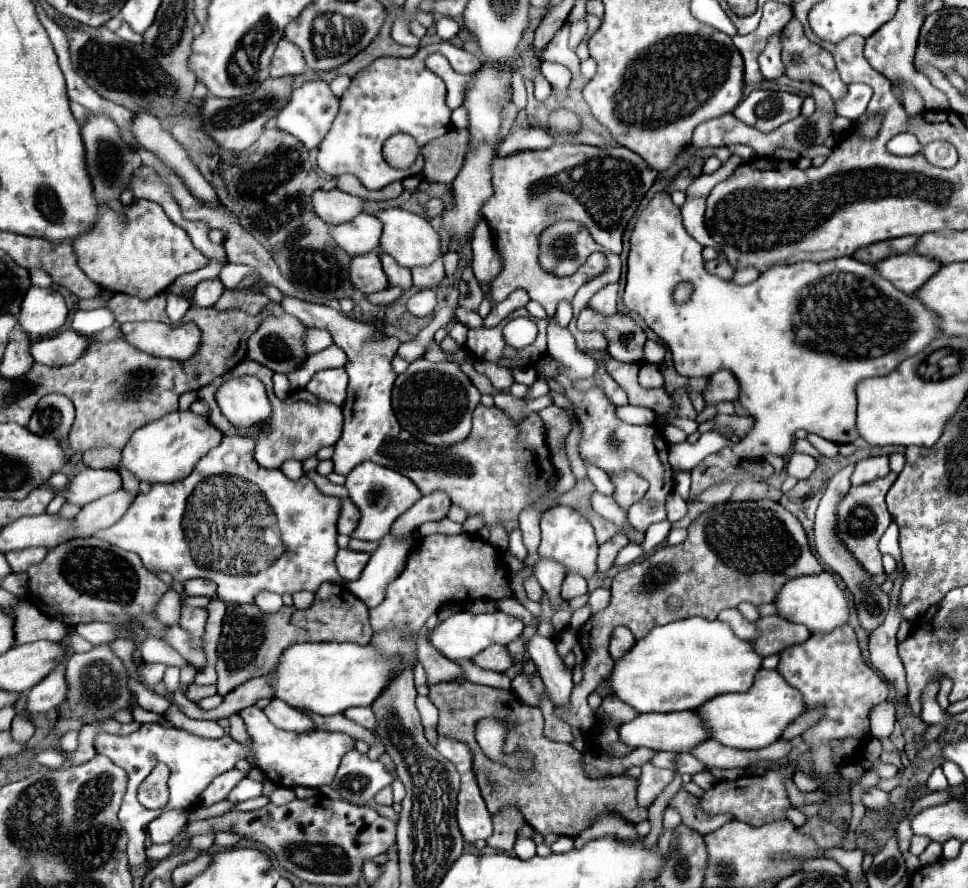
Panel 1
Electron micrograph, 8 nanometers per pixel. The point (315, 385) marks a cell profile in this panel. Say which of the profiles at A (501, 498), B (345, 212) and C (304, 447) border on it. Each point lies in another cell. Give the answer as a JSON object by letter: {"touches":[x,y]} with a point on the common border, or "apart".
{"A":{"touches":[347,385]},"B":"apart","C":{"touches":[320,399]}}

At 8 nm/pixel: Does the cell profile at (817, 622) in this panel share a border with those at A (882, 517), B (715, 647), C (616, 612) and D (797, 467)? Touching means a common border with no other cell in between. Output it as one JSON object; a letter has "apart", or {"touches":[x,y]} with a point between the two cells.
{"A":"apart","B":"apart","C":{"touches":[796,577]},"D":"apart"}

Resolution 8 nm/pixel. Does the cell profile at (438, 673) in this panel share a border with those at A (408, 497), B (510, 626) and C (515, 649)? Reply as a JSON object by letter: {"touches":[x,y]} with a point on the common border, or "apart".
{"A":"apart","B":{"touches":[438,649]},"C":"apart"}

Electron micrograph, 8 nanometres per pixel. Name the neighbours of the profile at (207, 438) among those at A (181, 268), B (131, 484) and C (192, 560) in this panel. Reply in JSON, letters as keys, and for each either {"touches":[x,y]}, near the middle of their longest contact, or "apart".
{"A":"apart","B":{"touches":[131,472]},"C":{"touches":[193,468]}}

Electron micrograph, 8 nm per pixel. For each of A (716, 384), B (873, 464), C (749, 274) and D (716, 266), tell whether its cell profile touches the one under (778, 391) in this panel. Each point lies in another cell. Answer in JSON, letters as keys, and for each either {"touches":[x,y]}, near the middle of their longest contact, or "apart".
{"A":{"touches":[733,375]},"B":"apart","C":{"touches":[746,283]},"D":{"touches":[713,273]}}

